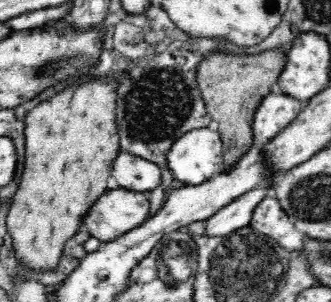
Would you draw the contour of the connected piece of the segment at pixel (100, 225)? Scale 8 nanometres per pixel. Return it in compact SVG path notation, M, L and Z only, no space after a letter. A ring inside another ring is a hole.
M124 187L106 191L94 204L92 212L84 218L84 226L90 236L111 241L134 228L150 217L150 200L147 192L138 192Z

